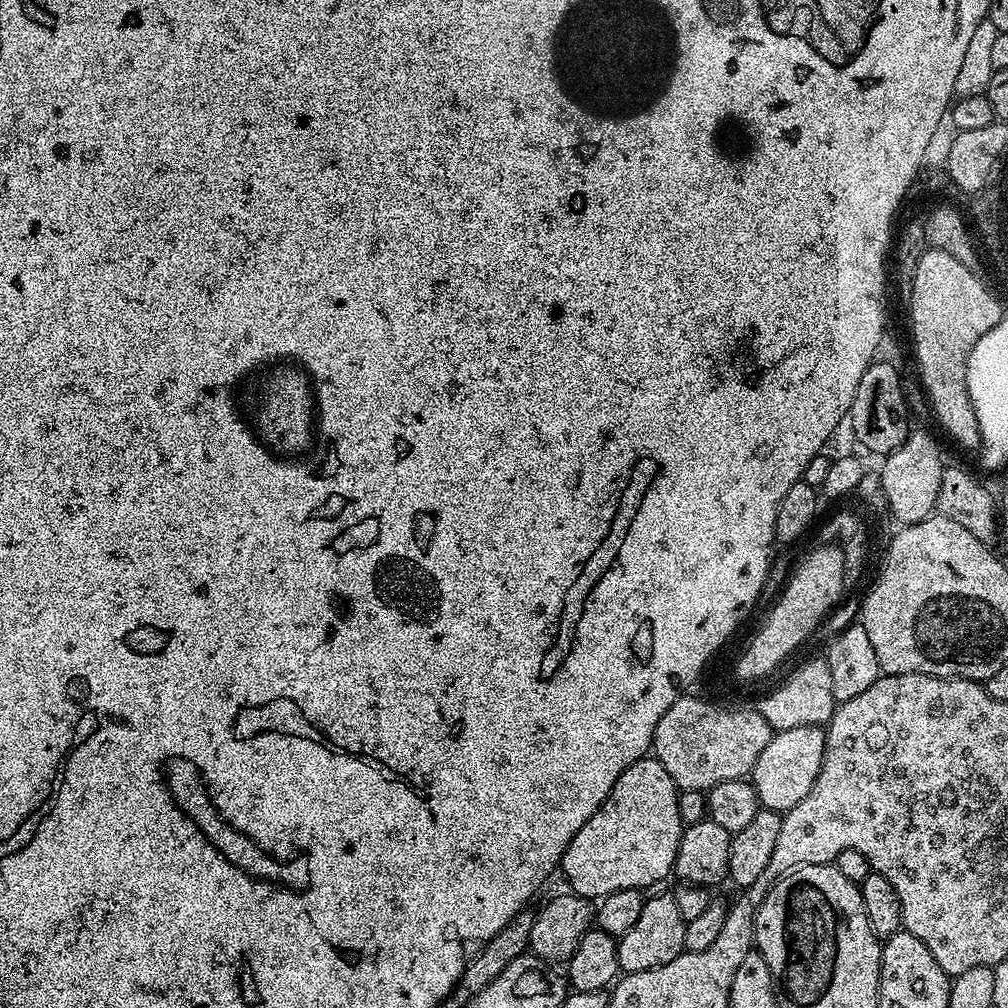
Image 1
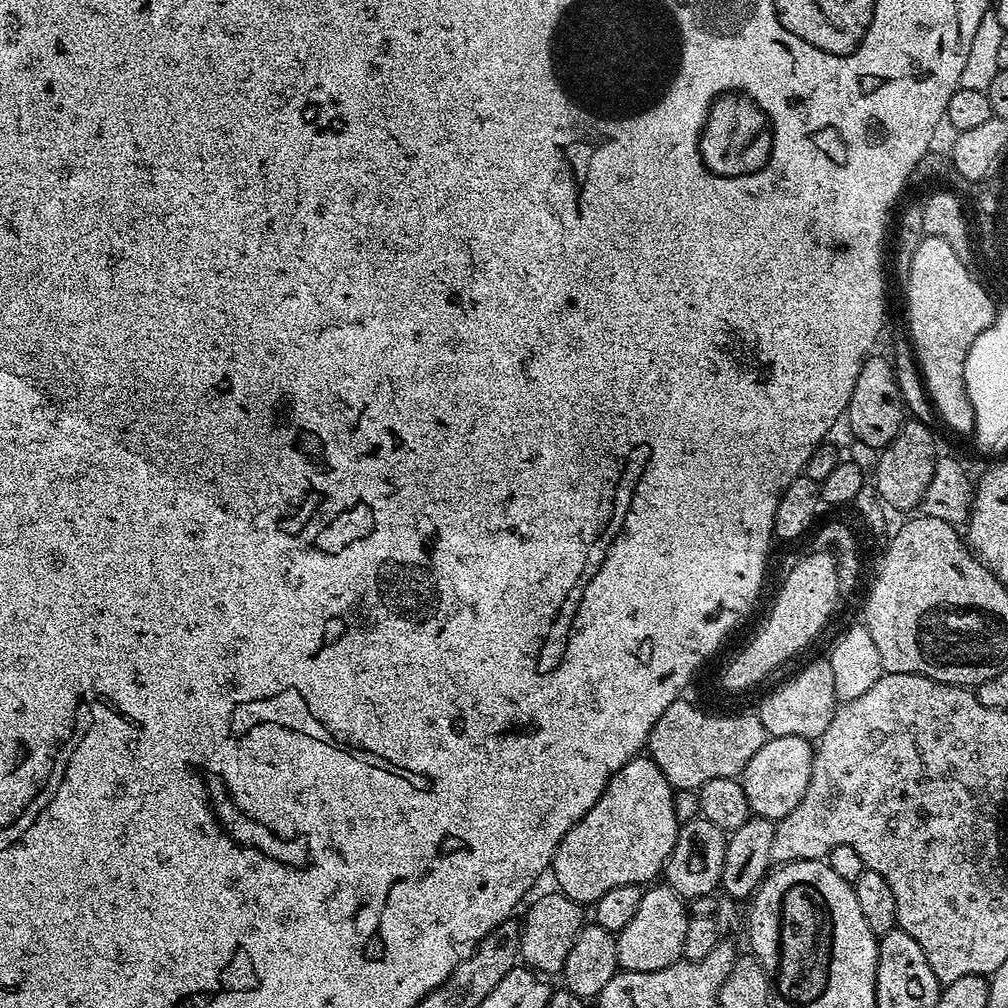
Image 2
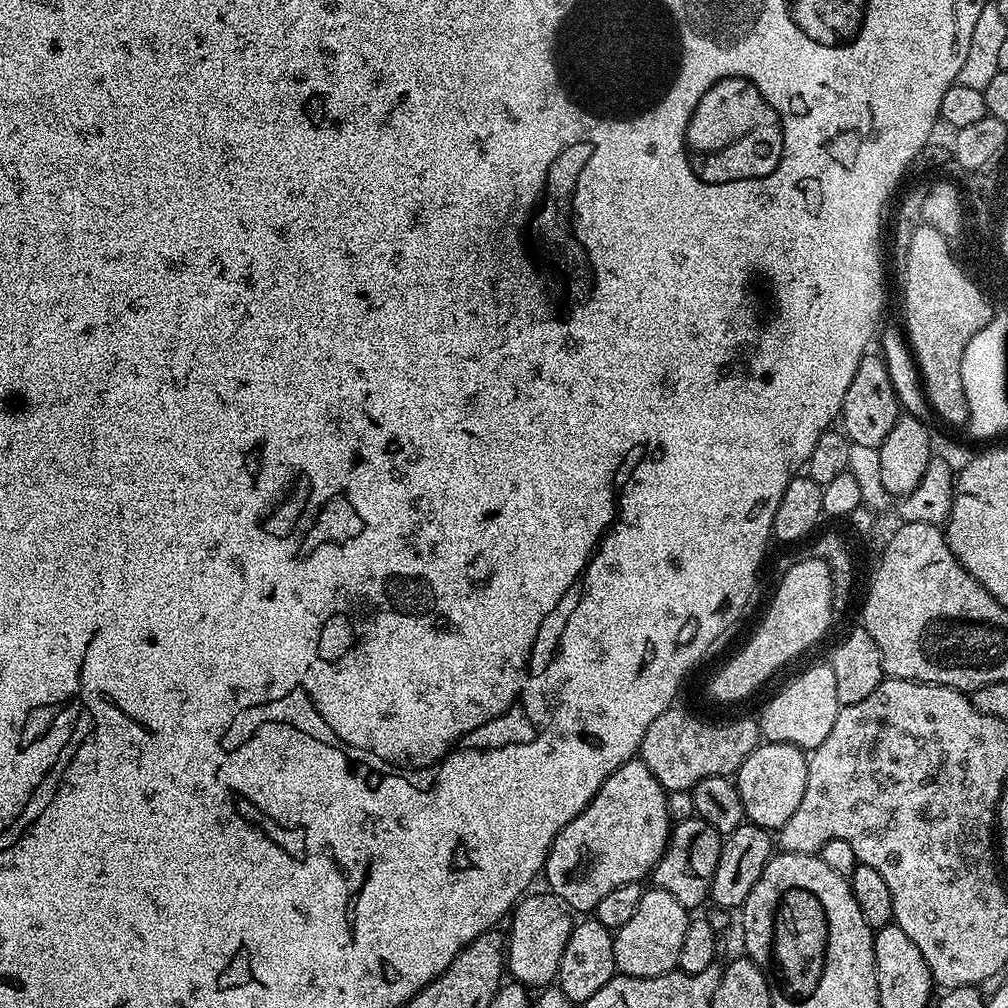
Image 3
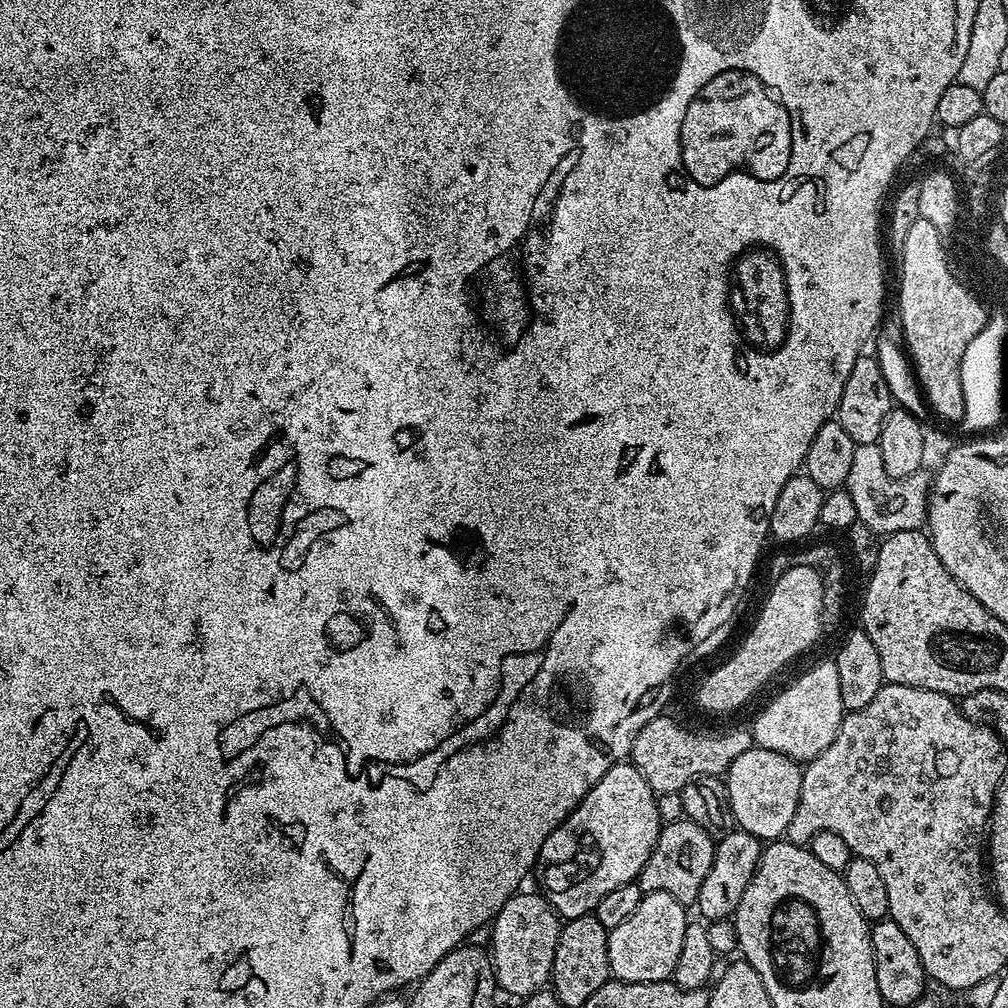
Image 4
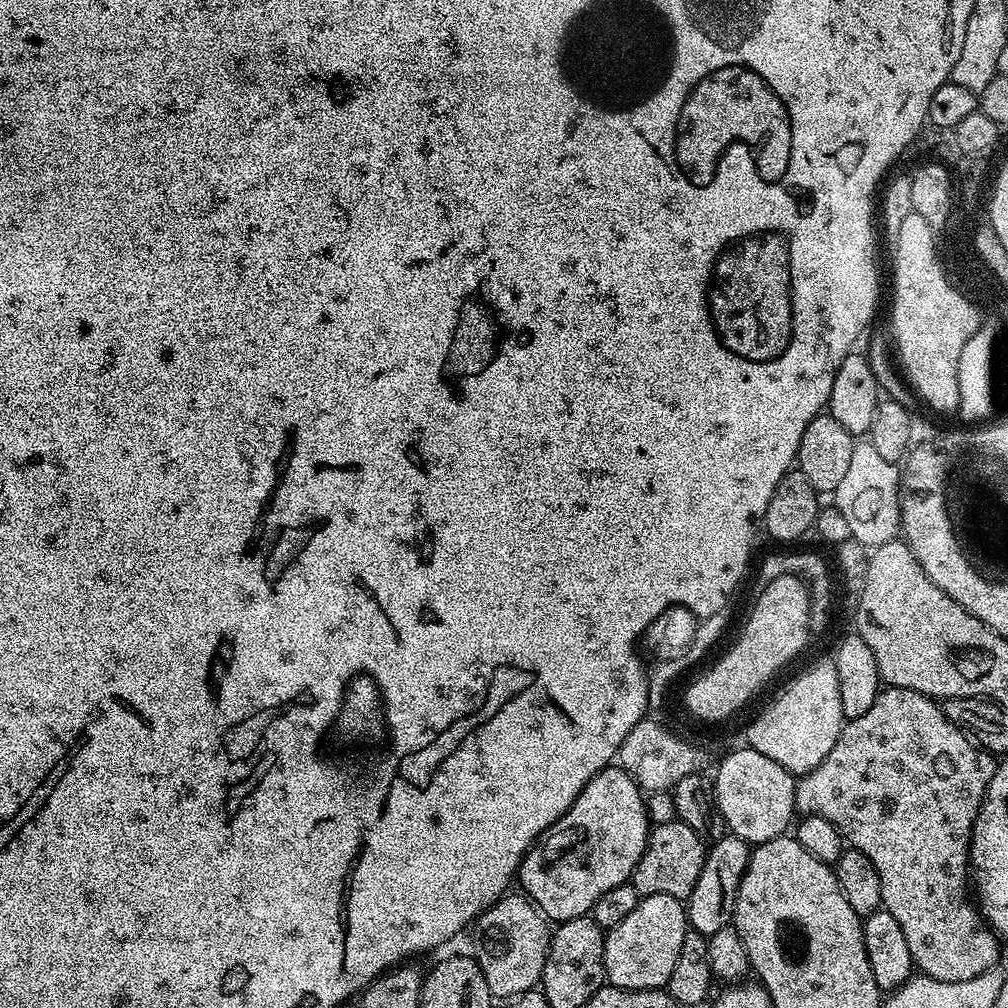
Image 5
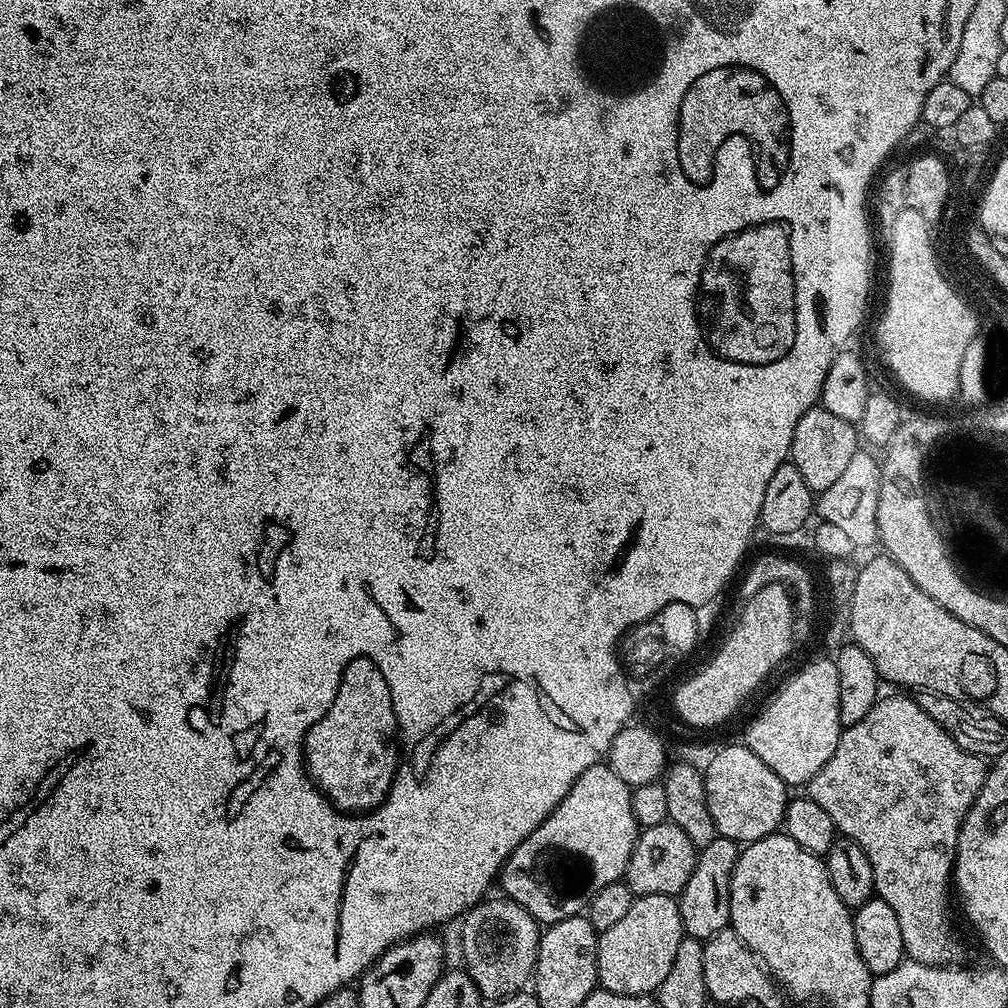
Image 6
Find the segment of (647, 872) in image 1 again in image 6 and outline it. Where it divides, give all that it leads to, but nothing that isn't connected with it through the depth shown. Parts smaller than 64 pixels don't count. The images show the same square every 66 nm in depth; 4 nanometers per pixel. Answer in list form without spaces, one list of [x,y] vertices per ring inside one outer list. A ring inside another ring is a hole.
[[[607,763],[590,766],[566,798],[513,850],[500,870],[503,895],[522,906],[541,925],[579,916],[602,886],[621,879],[636,845],[632,789]]]

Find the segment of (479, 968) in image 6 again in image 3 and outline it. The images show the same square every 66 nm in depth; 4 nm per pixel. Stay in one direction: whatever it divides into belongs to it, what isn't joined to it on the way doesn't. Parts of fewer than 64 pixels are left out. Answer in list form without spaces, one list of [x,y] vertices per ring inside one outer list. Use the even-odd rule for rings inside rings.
[[[525,895],[510,913],[512,925],[506,928],[506,972],[515,983],[532,990],[540,990],[556,980],[556,971],[562,962],[562,950],[566,950],[566,942],[572,933],[574,916],[557,896],[532,895]]]

